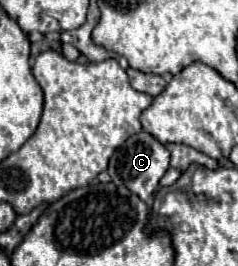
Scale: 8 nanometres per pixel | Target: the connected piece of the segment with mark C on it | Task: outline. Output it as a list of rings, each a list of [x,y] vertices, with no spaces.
[[[139,132],[139,134],[129,136],[127,142],[121,148],[117,148],[113,152],[113,156],[109,158],[109,176],[111,176],[111,182],[119,184],[119,186],[121,184],[127,186],[143,202],[147,202],[153,196],[153,192],[155,192],[161,176],[167,172],[167,168],[169,168],[169,152],[167,152],[167,148],[161,142],[157,142],[147,132]]]

